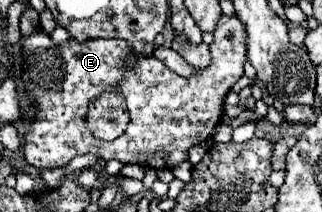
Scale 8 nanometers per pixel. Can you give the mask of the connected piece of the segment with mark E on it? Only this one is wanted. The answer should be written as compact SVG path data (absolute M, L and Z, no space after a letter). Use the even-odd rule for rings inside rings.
M221 16L213 34L215 34L215 40L209 46L211 64L207 68L197 68L193 76L185 78L185 76L179 76L177 72L169 70L163 62L159 62L153 56L131 58L133 52L125 40L93 38L87 42L75 42L69 38L61 46L55 46L55 44L51 44L51 36L41 26L35 26L33 34L23 36L23 40L21 40L21 56L23 56L21 80L25 84L27 96L35 104L35 118L29 120L27 132L23 134L23 156L25 156L27 164L31 164L35 168L53 170L53 168L67 166L79 154L95 154L99 158L99 164L105 164L107 160L119 160L121 164L139 164L139 166L157 168L157 170L179 166L183 160L189 158L191 146L203 144L209 138L213 138L213 134L221 122L221 116L223 116L225 96L231 90L231 86L243 76L243 64L247 60L247 56L245 56L247 46L245 46L243 24L239 22L239 18ZM111 88L115 88L115 92L127 100L131 122L123 136L119 136L113 142L103 142L89 132L85 116L87 116L89 104L93 100L97 100L103 92L109 92Z

